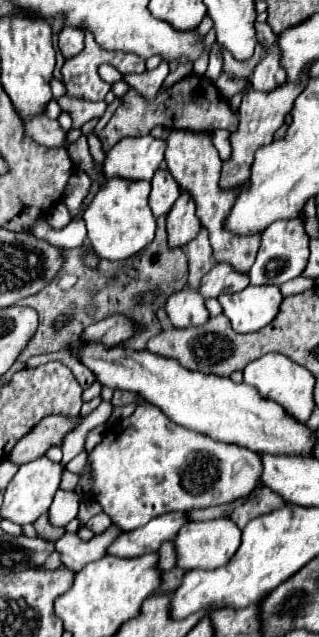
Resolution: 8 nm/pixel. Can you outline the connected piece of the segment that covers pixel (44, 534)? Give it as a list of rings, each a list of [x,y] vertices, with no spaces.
[[[48,515],[40,517],[40,521],[36,521],[34,527],[36,527],[36,531],[38,531],[38,535],[40,535],[42,539],[52,539],[52,541],[56,541],[56,539],[60,539],[60,537],[64,535],[64,529],[52,527],[52,525],[48,523]]]

